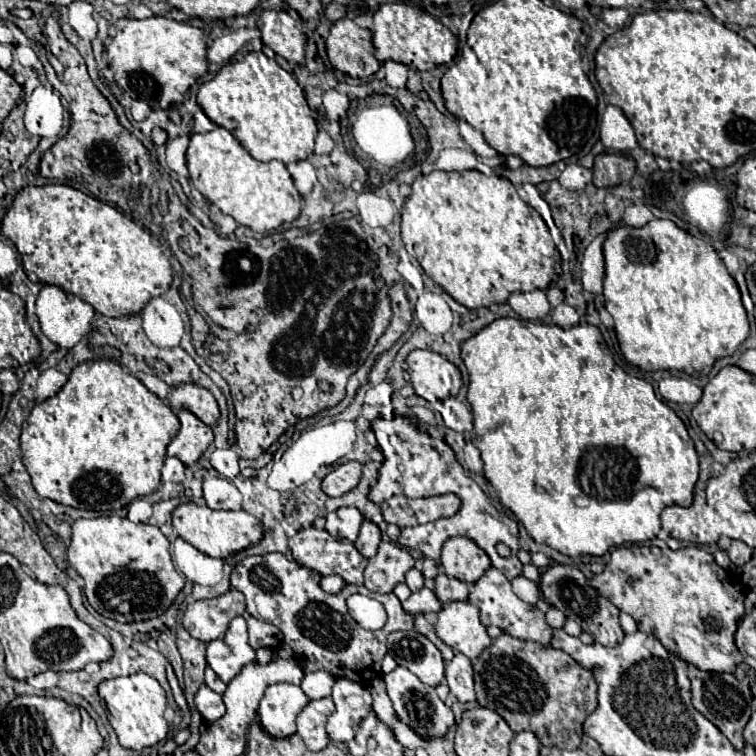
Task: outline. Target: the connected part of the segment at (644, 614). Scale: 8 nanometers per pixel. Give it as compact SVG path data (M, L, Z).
M633 545L633 547L619 547L619 549L615 549L615 551L611 553L611 561L605 565L603 573L599 573L599 575L595 575L595 577L591 579L591 587L597 589L599 595L605 595L619 611L629 613L629 615L637 621L639 631L655 635L655 637L663 643L663 647L665 647L667 651L675 653L675 655L681 657L683 661L687 661L687 663L691 663L691 665L695 665L695 667L699 667L699 669L703 669L703 671L715 671L715 673L725 673L725 671L727 671L727 673L733 673L735 667L737 667L739 663L743 663L743 655L737 651L737 647L735 647L735 643L733 643L733 635L735 635L735 631L737 631L737 627L739 627L741 617L745 614L743 599L745 598L746 590L741 583L736 582L736 580L733 582L729 579L728 571L721 569L719 565L715 565L713 555L707 553L707 551L703 551L701 547L691 545L677 550L671 550L668 547L664 549L654 547L654 555L645 555L637 545Z

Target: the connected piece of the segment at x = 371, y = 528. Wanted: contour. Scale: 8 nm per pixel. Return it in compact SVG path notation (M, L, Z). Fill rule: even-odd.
M363 521L359 537L355 541L355 547L359 549L359 553L363 557L373 557L377 553L379 543L381 543L381 531L379 531L379 527L375 523L371 523L371 521Z

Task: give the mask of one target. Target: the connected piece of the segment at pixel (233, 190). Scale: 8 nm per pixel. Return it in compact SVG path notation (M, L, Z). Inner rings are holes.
M217 127L209 133L193 133L191 143L187 149L187 167L189 167L189 181L191 185L213 205L217 205L225 215L231 215L239 225L245 225L253 229L255 233L267 233L271 229L277 229L285 223L291 223L301 213L301 195L295 189L295 183L287 171L287 167L281 161L269 161L261 163L253 159L241 143L223 127Z

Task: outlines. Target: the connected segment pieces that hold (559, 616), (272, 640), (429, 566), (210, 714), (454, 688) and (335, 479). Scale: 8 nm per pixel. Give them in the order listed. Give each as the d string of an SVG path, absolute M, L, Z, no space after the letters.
M551 607L551 609L549 609L549 611L545 614L545 617L547 623L551 625L551 628L553 629L562 628L566 619L563 612L559 611L555 607Z
M253 616L247 618L247 627L249 634L249 644L253 649L259 649L259 647L273 647L277 649L283 641L281 637L281 629L262 621L255 619Z
M423 559L423 577L425 577L425 587L433 589L433 581L437 577L437 561Z
M201 685L201 689L197 691L195 705L197 705L199 713L203 715L203 719L207 719L207 721L217 721L225 713L225 705L223 705L221 695L211 691L207 685Z
M457 653L449 663L445 663L445 679L449 683L451 693L461 701L469 703L475 701L475 689L473 689L473 665L463 655Z
M345 461L337 469L333 469L321 483L321 489L327 497L341 497L349 493L353 487L357 487L361 479L361 463L357 461Z

